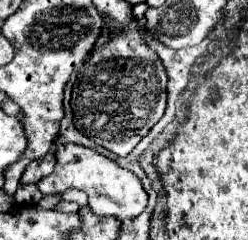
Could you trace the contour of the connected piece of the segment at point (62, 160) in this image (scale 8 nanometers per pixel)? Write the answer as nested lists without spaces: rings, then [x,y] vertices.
[[[59,143],[55,149],[55,155],[57,155],[55,171],[37,183],[43,195],[63,193],[69,187],[77,187],[87,193],[89,207],[93,213],[105,215],[105,217],[113,215],[119,221],[133,219],[147,207],[147,191],[143,189],[143,183],[139,181],[139,177],[133,171],[119,167],[115,161],[97,153],[95,149],[75,145],[75,143]]]

